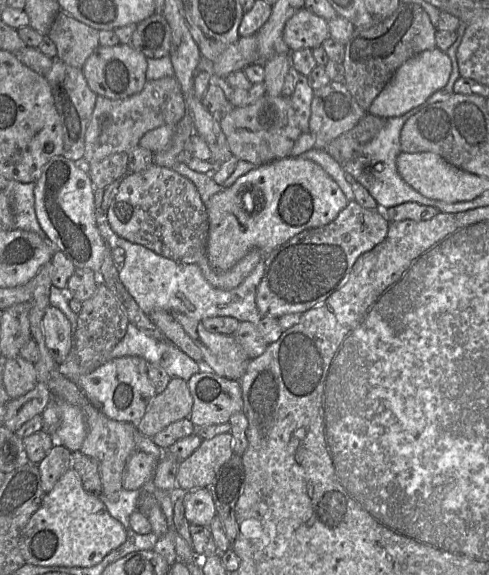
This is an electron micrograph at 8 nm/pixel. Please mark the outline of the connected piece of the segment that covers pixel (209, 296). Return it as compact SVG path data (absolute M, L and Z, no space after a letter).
M115 234L115 246L125 251L125 260L119 268L119 278L144 313L164 310L172 314L182 313L196 321L208 317L231 316L239 322L257 324L261 314L256 305L256 291L264 275L265 260L260 260L249 275L235 288L223 290L212 286L196 263L185 264L164 256Z

